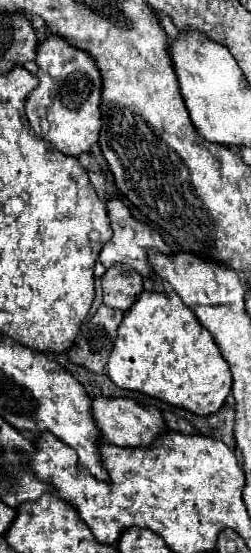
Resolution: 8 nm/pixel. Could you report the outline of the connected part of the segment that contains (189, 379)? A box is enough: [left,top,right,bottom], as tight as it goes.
[107,292,231,416]

